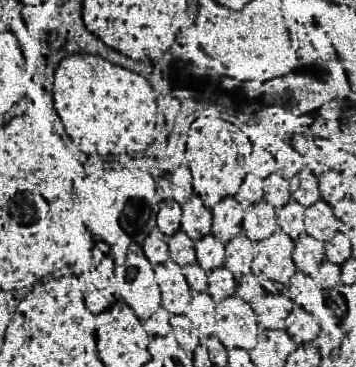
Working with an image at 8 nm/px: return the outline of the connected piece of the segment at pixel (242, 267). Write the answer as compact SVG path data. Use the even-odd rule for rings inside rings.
M238 235L226 245L226 263L224 263L224 267L234 277L250 273L252 271L252 259L254 259L254 249L252 249L252 241L246 235Z

